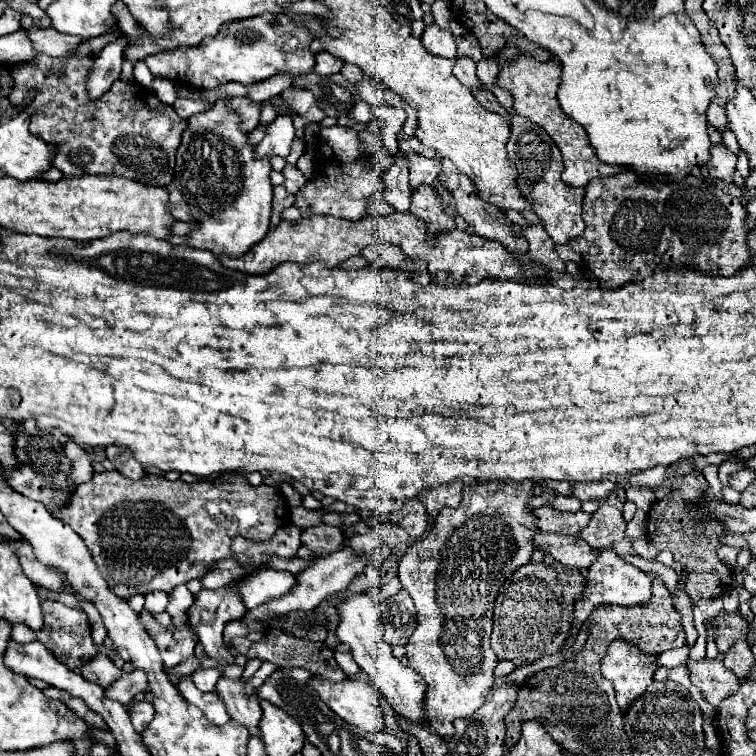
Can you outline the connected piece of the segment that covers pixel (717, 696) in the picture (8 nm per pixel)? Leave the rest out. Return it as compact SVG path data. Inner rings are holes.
M688 660L686 664L690 670L692 684L700 688L702 698L712 706L718 706L720 700L732 696L740 688L740 680L734 676L734 672L724 668L724 664L718 660Z

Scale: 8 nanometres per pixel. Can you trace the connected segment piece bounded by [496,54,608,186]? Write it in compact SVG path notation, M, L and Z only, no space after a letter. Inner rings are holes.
M518 54L512 60L508 60L508 64L498 72L496 84L500 88L506 88L512 94L516 114L520 114L520 116L532 120L534 124L538 124L540 128L544 128L546 134L554 140L554 144L560 148L562 158L564 158L562 180L570 186L586 186L592 178L604 176L608 166L596 158L596 152L588 144L588 136L582 130L582 126L578 126L574 120L570 120L562 112L562 108L556 100L556 90L560 84L558 78L560 78L560 62L554 60L554 56L546 62L540 62L534 56Z

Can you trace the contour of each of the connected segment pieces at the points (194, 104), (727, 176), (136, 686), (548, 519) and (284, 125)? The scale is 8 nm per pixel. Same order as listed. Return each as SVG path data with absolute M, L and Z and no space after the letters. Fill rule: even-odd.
M176 98L176 102L172 104L178 112L178 116L182 116L184 120L188 120L190 116L198 114L198 112L206 112L212 108L210 102L202 102L202 100L186 100L186 98Z
M712 146L712 158L710 162L702 168L702 174L712 180L724 180L732 182L736 172L736 156L724 146Z
M142 670L122 674L114 684L110 684L110 688L106 688L106 696L110 696L110 700L118 700L126 706L138 692L146 692L146 674Z
M540 506L534 510L534 518L536 518L536 526L540 532L554 532L554 534L578 534L588 522L590 522L590 514L586 512L558 512L552 506Z
M278 116L266 130L264 140L254 148L254 154L258 158L268 156L282 156L286 158L290 152L290 144L294 140L294 124L292 116Z

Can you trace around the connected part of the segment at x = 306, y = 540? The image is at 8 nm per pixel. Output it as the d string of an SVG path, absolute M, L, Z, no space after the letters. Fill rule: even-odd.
M322 523L304 529L302 544L308 546L314 556L328 556L328 554L334 554L334 552L344 548L344 534L338 526L329 526Z

